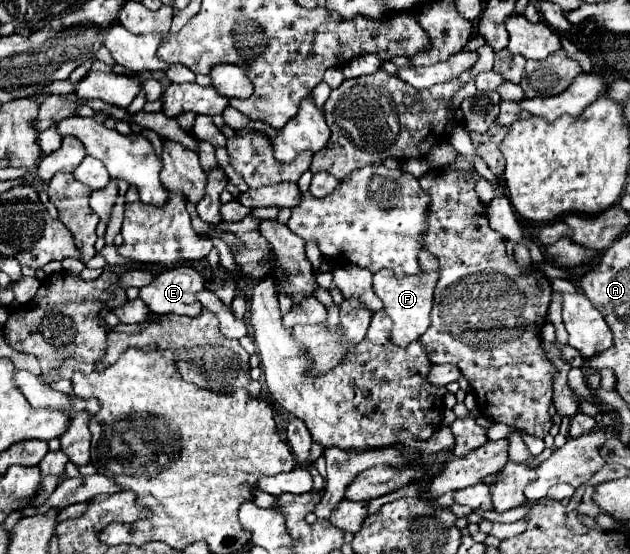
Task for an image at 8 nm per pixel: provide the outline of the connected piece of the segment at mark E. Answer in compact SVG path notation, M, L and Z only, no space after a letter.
M175 266L163 270L151 284L139 288L139 298L153 314L181 314L197 316L201 304L195 300L195 292L205 288L205 276L189 266Z

